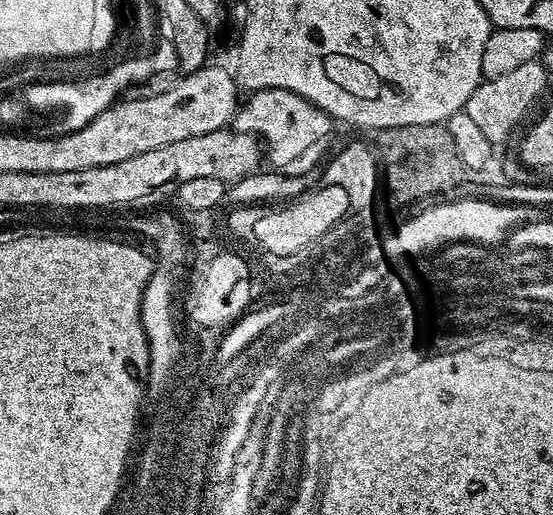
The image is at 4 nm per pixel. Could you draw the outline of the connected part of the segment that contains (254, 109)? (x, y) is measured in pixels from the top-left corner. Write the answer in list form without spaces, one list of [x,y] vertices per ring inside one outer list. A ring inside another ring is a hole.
[[[258,90],[247,95],[248,99],[243,99],[242,105],[237,109],[234,119],[234,126],[239,133],[255,134],[261,143],[266,147],[266,162],[273,171],[282,175],[300,175],[307,170],[311,170],[320,161],[324,149],[327,148],[328,133],[334,127],[333,119],[329,118],[323,110],[318,109],[314,104],[310,104],[302,96],[298,96],[289,90]]]

